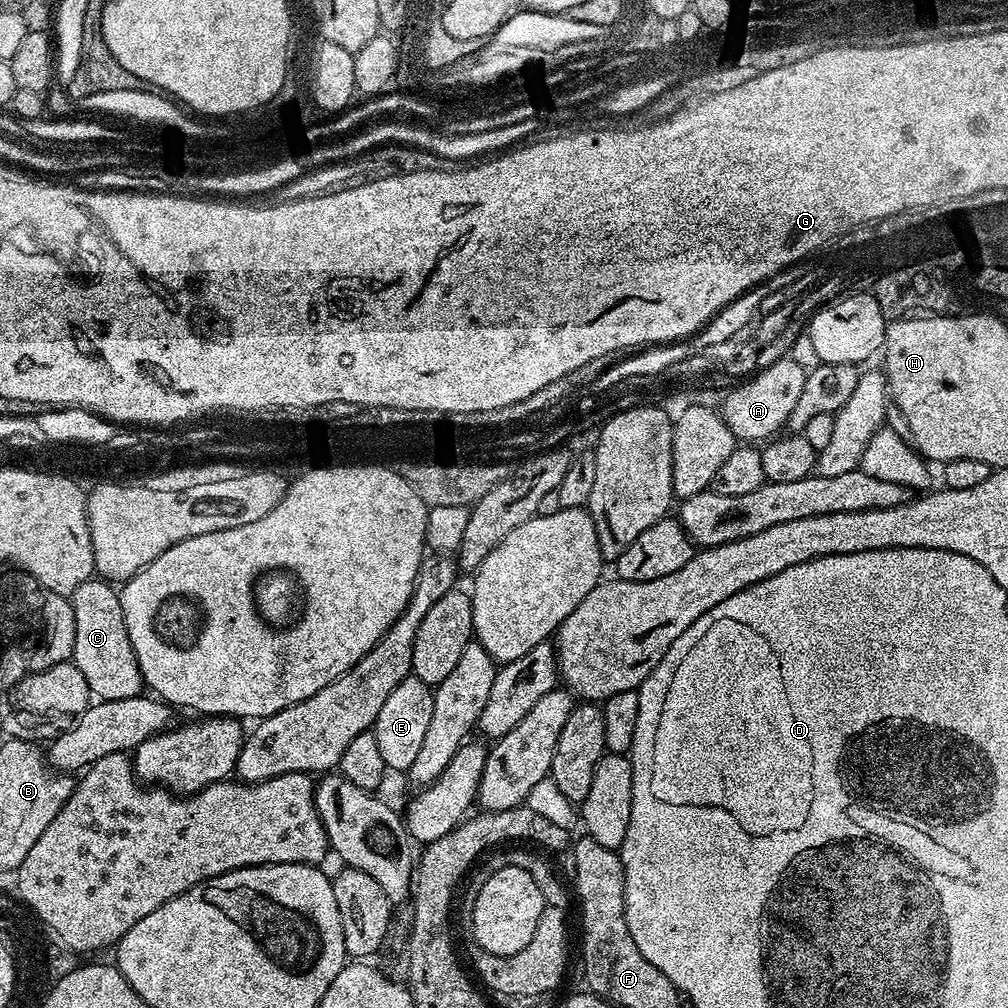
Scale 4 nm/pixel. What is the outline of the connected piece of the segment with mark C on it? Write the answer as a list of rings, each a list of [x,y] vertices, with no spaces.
[[[93,578],[82,582],[70,597],[74,610],[74,650],[71,663],[82,670],[89,693],[97,701],[134,698],[145,691],[146,685],[138,670],[130,634],[126,634],[126,618],[122,618],[120,593],[109,581]]]

